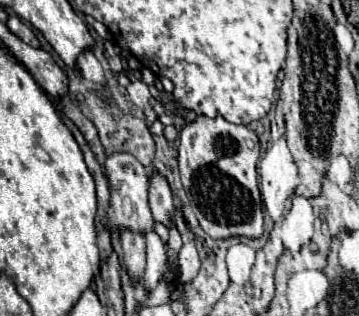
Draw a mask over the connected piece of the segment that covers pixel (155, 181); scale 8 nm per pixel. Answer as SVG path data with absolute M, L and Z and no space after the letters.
M153 173L149 179L149 205L151 205L153 219L169 229L173 225L175 205L173 205L171 187L161 173Z

